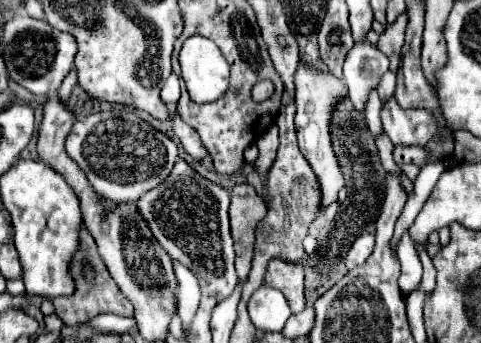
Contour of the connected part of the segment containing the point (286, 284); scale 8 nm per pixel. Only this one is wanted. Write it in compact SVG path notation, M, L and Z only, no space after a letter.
M274 258L268 262L264 285L280 289L288 299L290 311L300 313L306 305L304 301L304 269L302 265L292 265Z

